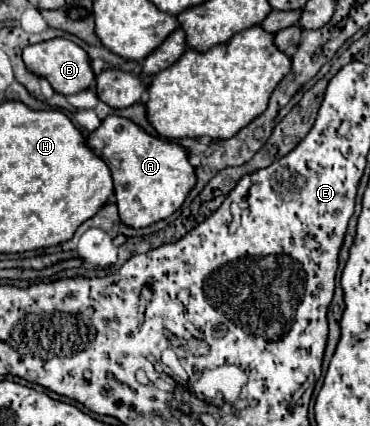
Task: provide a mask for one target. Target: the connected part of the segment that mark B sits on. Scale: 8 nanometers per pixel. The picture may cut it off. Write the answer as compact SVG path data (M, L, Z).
M56 37L56 39L50 39L50 41L28 45L22 53L22 59L32 73L46 77L50 81L50 85L54 87L54 91L62 93L62 95L80 93L80 91L88 89L96 79L88 53L80 45L76 45L74 41L70 41L66 37Z

